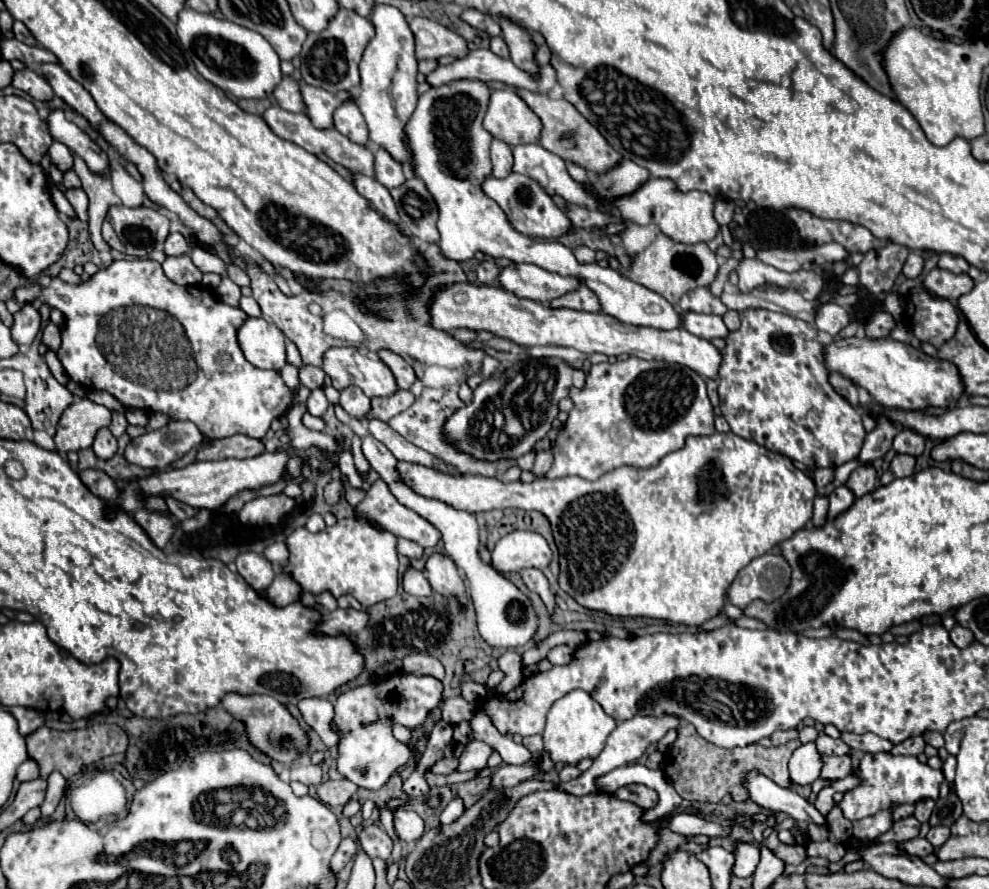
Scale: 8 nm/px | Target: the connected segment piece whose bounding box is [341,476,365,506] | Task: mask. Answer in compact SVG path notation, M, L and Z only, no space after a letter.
M341 476L341 480L343 480L343 496L345 496L345 500L347 500L351 506L357 506L357 504L363 500L365 492L353 488L351 484L347 484L347 478L345 478L345 476Z

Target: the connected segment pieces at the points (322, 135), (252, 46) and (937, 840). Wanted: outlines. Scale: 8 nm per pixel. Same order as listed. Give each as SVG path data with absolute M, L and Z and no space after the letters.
M271 106L269 110L265 110L263 120L269 124L269 128L271 128L277 136L295 142L295 144L299 144L301 148L305 148L305 150L309 150L309 152L313 152L313 154L317 154L317 156L319 156L319 154L325 154L325 156L329 156L333 162L345 166L345 168L351 170L351 172L359 172L359 174L365 174L365 176L375 176L375 170L373 170L373 154L371 154L365 146L347 140L347 138L345 138L341 132L337 132L335 128L317 130L317 128L313 128L311 120L309 120L305 114L287 112L287 110L283 110L281 106Z
M191 8L183 10L179 14L179 22L177 22L177 34L179 34L179 40L183 44L183 48L187 52L191 52L191 60L197 68L197 72L211 84L215 84L217 88L221 88L223 92L227 94L233 94L237 98L255 98L255 100L261 100L261 98L269 98L273 94L273 90L279 86L279 80L283 80L283 74L281 74L281 60L277 56L277 52L273 50L273 46L255 30L249 30L249 28L243 28L239 24L231 24L229 20L225 18L215 18L211 14L201 14L201 12L195 12Z
M935 826L935 828L931 828L931 830L929 830L927 840L929 840L935 848L941 848L949 836L951 836L951 832L949 832L949 828L947 828L947 826Z

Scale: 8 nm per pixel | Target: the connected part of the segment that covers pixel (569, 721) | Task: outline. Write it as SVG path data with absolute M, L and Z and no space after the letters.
M573 690L559 698L549 714L543 730L545 750L555 764L577 764L583 758L597 758L605 748L607 736L615 730L615 720L603 712L603 708L583 690Z

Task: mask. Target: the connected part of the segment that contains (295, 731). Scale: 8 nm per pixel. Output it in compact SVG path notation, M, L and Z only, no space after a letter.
M227 694L221 700L221 706L227 712L231 712L231 716L235 716L235 720L239 720L243 724L243 728L247 728L249 744L255 750L269 756L271 760L291 764L293 760L297 760L299 756L303 756L307 752L307 748L309 748L307 732L299 726L299 722L291 716L291 712L281 702L277 702L275 698L261 696L261 694L251 694L251 696Z

